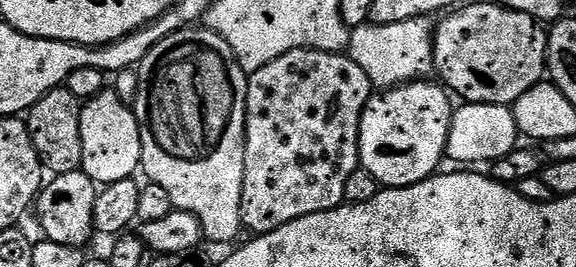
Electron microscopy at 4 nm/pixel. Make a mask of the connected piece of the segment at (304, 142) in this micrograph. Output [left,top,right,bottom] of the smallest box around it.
[241,47,373,235]

